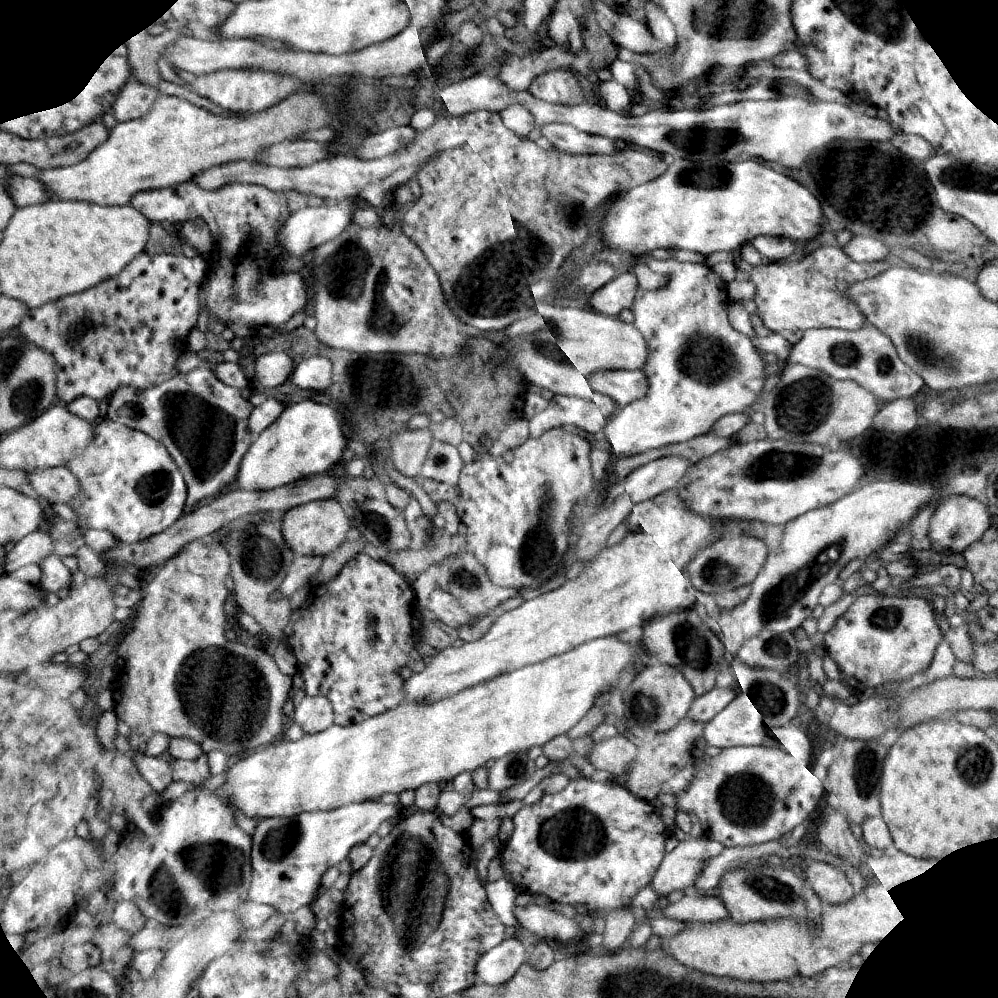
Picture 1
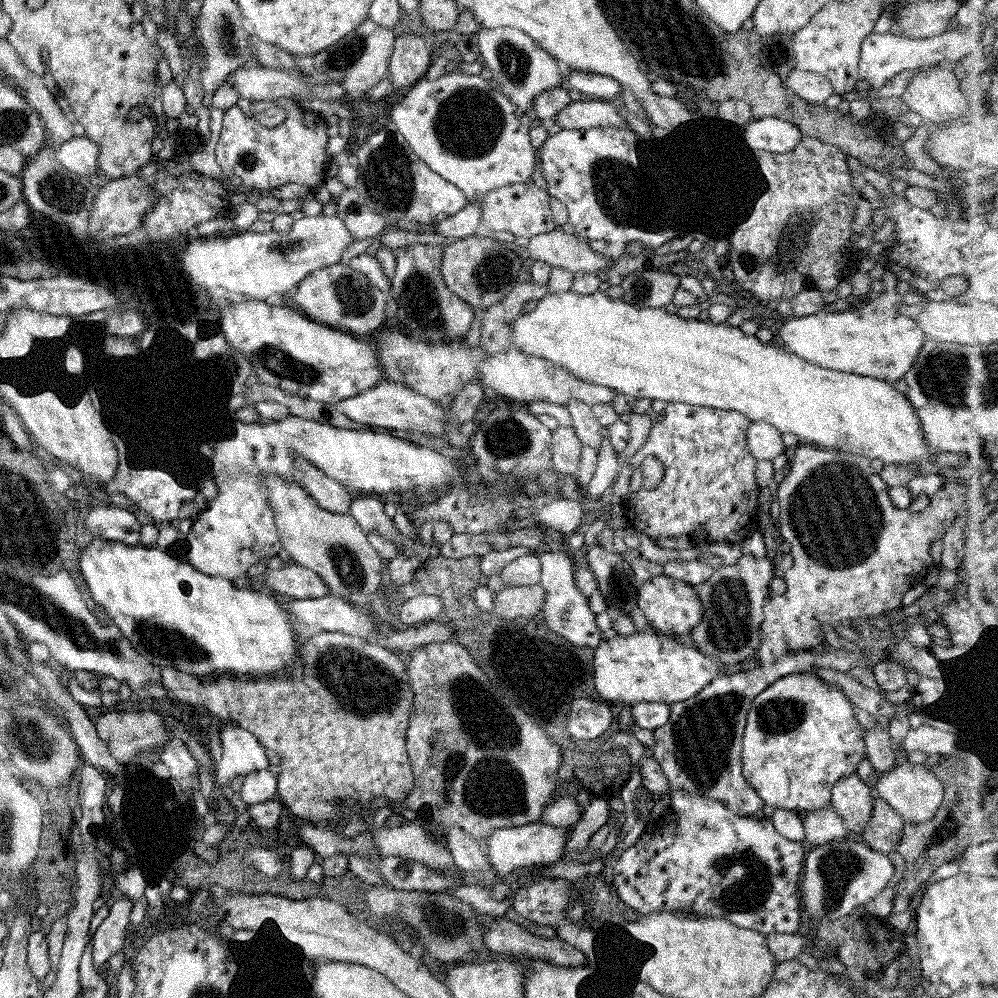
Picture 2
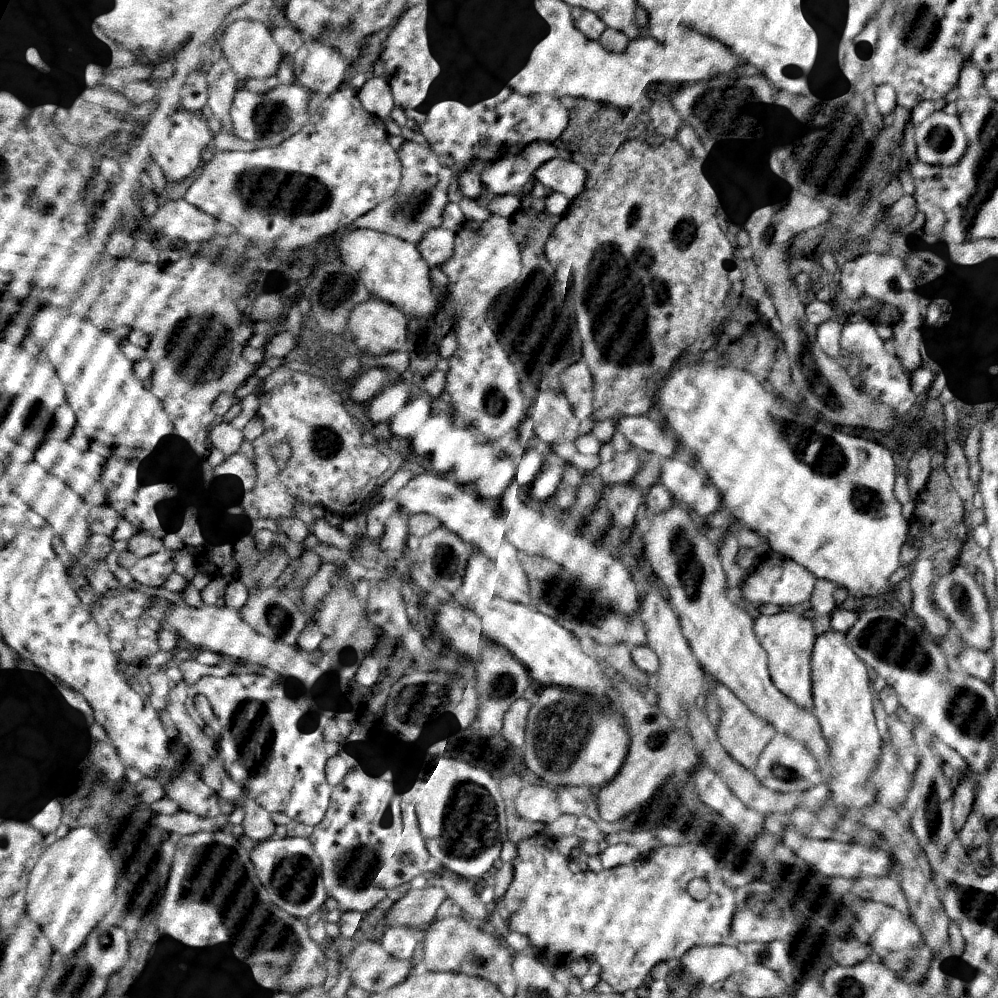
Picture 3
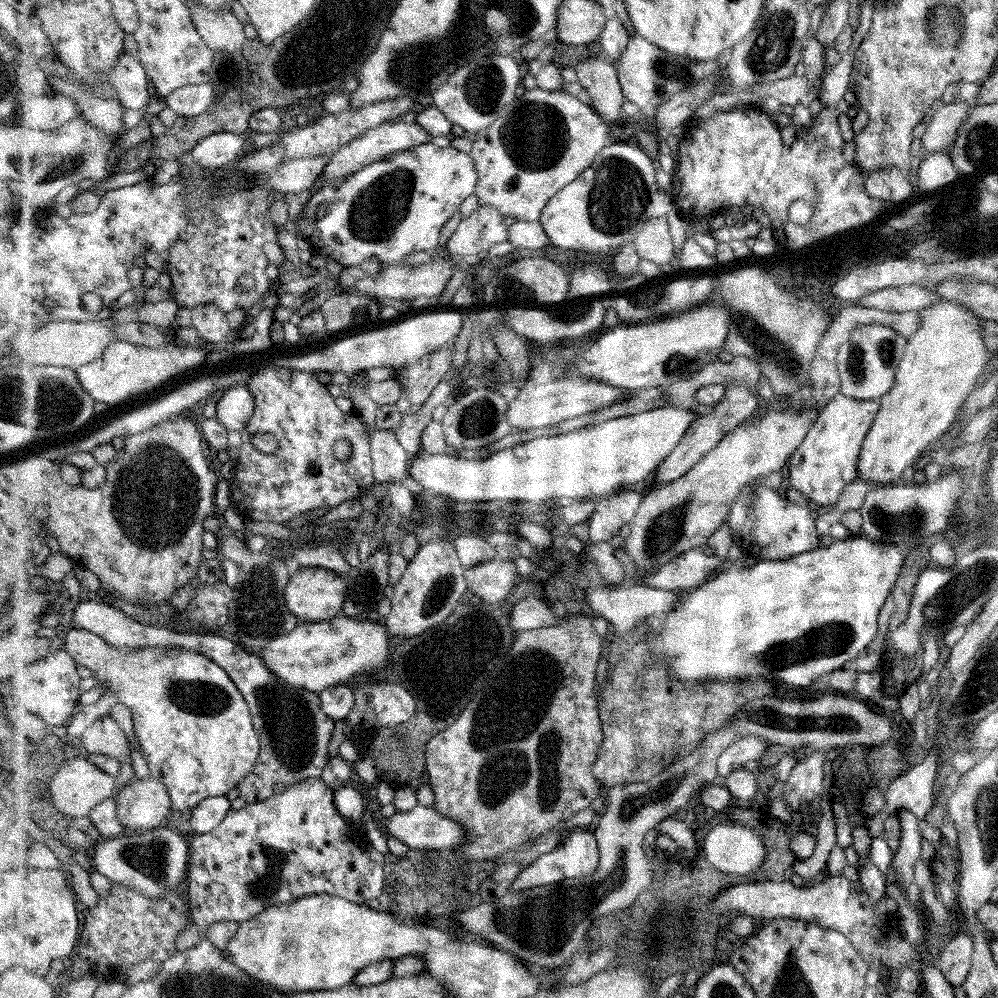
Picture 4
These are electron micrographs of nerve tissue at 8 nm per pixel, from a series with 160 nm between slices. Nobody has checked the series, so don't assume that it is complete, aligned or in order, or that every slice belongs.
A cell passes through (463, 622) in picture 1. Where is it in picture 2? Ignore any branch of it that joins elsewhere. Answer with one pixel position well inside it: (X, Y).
(588, 429)

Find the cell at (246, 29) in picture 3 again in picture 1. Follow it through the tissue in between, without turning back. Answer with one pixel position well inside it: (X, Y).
(0, 514)

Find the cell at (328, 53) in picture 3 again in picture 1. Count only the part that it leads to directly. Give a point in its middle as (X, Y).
(55, 486)

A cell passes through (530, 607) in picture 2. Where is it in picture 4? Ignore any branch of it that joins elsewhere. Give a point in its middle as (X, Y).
(490, 582)

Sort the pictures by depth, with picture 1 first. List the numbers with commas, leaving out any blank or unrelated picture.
1, 2, 4, 3

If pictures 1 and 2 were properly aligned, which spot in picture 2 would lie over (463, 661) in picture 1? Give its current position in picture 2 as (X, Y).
(621, 403)

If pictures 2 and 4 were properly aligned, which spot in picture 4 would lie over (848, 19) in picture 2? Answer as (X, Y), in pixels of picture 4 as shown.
(151, 28)

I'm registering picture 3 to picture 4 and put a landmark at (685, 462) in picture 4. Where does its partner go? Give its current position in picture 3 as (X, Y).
(663, 592)

